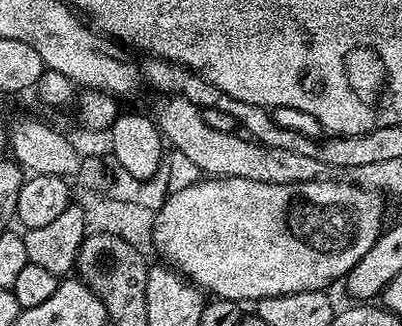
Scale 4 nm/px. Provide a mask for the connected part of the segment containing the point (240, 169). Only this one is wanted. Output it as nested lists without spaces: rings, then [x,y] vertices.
[[[169,95],[156,99],[159,100],[155,103],[153,118],[164,140],[174,150],[185,153],[204,176],[245,177],[266,183],[302,183],[305,179],[318,179],[324,174],[323,163],[313,157],[301,157],[301,153],[289,153],[289,149],[273,149],[235,131],[213,129],[213,125],[205,121],[201,108],[185,97]]]

